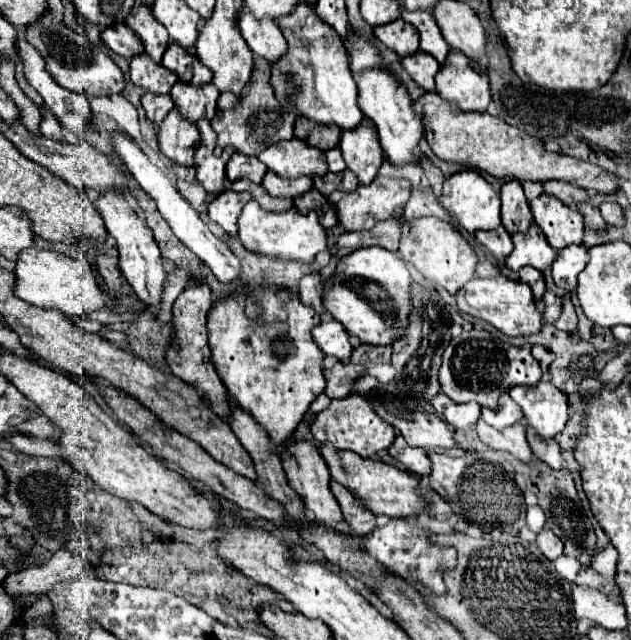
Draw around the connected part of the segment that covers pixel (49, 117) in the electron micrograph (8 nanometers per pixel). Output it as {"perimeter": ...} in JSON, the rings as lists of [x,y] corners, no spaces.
{"perimeter":[[[45,105],[41,107],[41,113],[42,113],[42,120],[40,122],[41,133],[48,138],[52,138],[53,140],[67,142],[66,139],[61,135],[60,123]]]}

